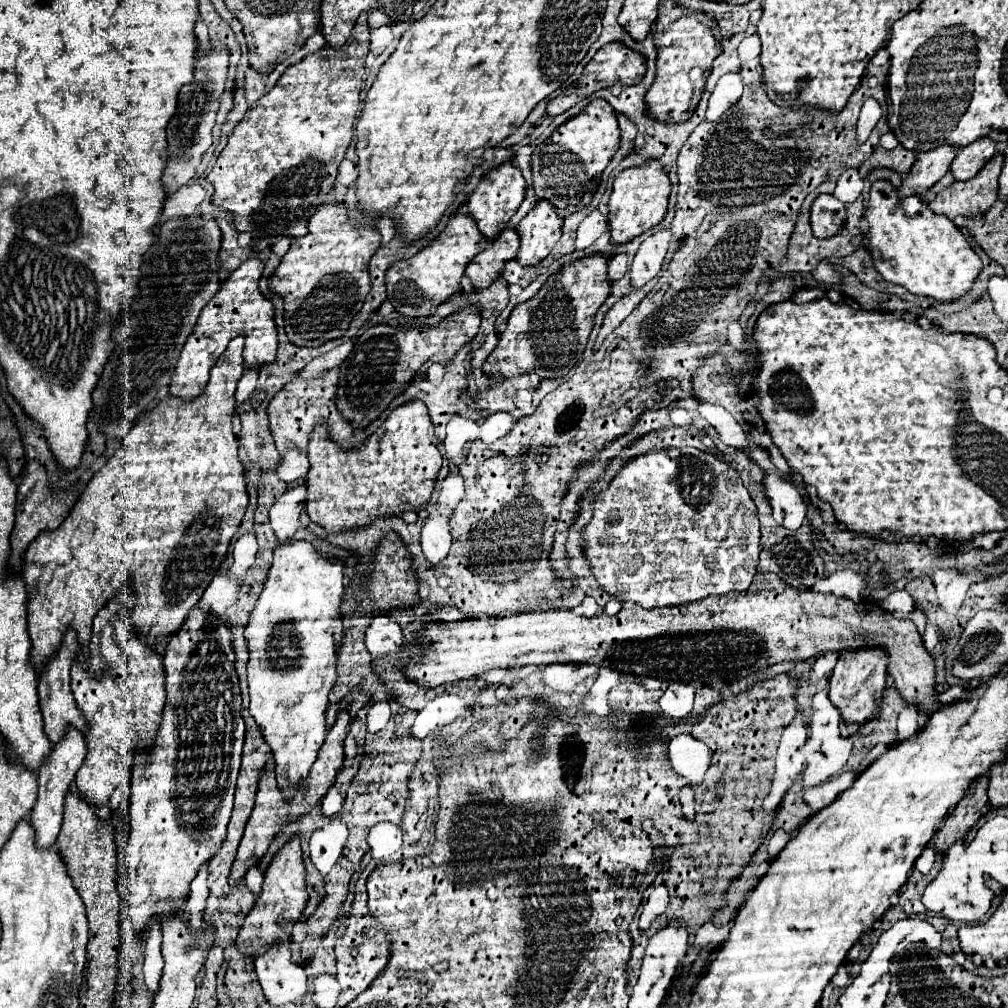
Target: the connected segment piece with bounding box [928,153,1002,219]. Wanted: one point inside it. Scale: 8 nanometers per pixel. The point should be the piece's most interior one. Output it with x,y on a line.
972,197

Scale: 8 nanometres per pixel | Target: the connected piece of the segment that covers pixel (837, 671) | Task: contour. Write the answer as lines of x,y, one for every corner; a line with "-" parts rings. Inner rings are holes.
860,649
860,651
846,651
840,653
840,659
834,667
830,677
830,701
840,709
844,723
862,725
878,715
880,707
876,699
886,689
886,651
884,649

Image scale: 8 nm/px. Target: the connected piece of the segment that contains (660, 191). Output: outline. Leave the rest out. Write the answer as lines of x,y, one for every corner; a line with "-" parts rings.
646,161
642,167
632,167
622,171
616,181
608,201
608,225
610,225
610,241
614,245
630,243
634,237
642,235
650,227
656,227
668,211
668,195
670,195
670,179
658,161

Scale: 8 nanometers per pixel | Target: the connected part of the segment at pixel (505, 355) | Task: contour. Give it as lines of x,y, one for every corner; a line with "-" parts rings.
602,255
576,259
562,267
562,271
550,277
532,299
516,305
498,347
484,361
482,371
492,375
494,381
518,377
522,373
536,373
540,379
564,379
582,359
596,311
610,295
606,271
608,259

